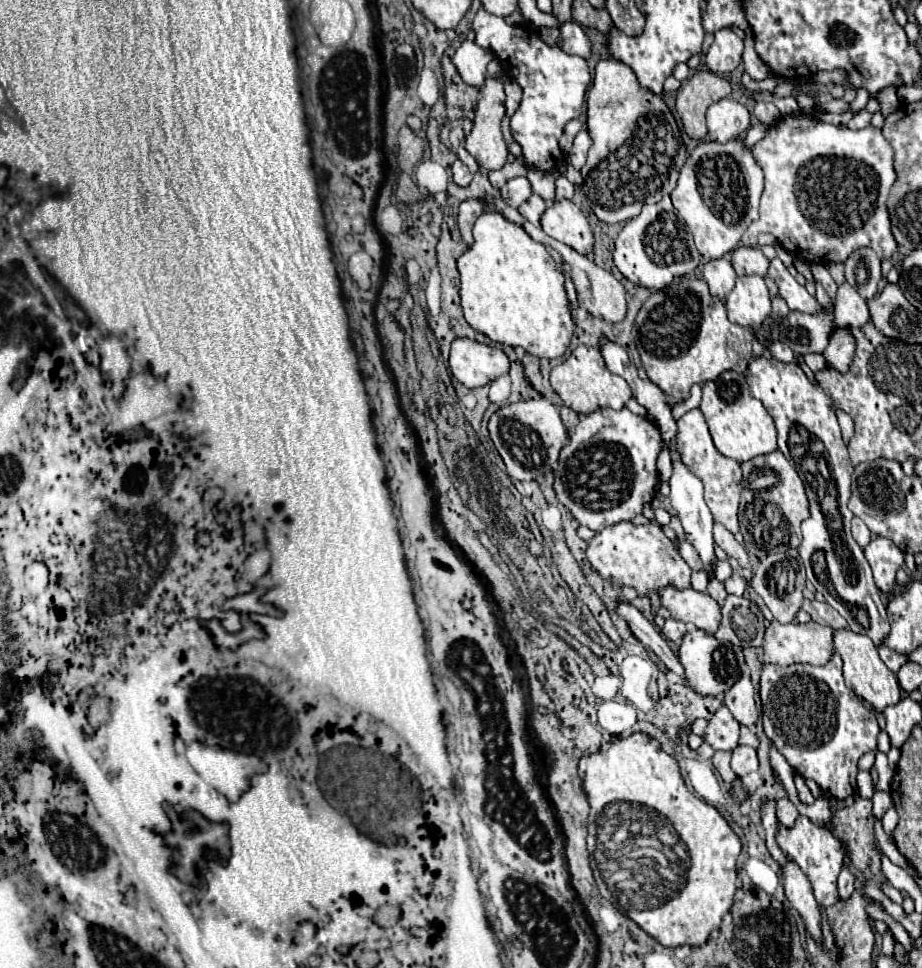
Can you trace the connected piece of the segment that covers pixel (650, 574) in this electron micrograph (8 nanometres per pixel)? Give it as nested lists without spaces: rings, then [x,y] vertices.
[[[618,522],[614,526],[608,526],[590,540],[586,556],[602,578],[610,580],[618,588],[634,588],[638,596],[660,592],[668,584],[672,584],[676,590],[690,588],[690,566],[682,560],[670,538],[656,524],[636,526],[632,522]]]

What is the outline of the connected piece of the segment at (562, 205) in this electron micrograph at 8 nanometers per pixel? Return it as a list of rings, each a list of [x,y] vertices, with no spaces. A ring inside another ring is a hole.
[[[554,200],[540,218],[542,230],[580,254],[590,254],[594,234],[584,212],[570,200]]]

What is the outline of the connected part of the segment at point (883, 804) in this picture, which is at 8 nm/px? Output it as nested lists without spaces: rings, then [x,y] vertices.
[[[874,792],[874,816],[880,820],[882,814],[892,806],[892,798],[888,792]]]

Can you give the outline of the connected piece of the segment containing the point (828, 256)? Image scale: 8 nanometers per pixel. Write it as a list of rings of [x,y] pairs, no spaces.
[[[808,114],[782,116],[754,146],[754,158],[764,172],[764,192],[760,198],[760,216],[742,236],[744,246],[756,246],[758,234],[770,232],[792,256],[818,264],[844,262],[852,252],[866,246],[874,248],[880,260],[890,260],[898,252],[886,210],[888,192],[896,180],[894,152],[878,128],[868,126],[854,132],[846,126],[820,122]]]

